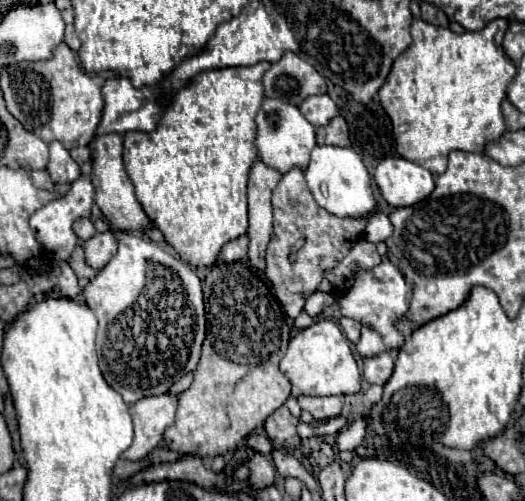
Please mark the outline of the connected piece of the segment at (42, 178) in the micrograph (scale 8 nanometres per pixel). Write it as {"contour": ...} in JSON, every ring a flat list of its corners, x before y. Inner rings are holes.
{"contour":[[34,169,34,171,30,171,30,175,32,175,32,181,34,181,36,187,46,189,46,191,54,189,54,183,50,181,50,175,48,175,46,169]]}

